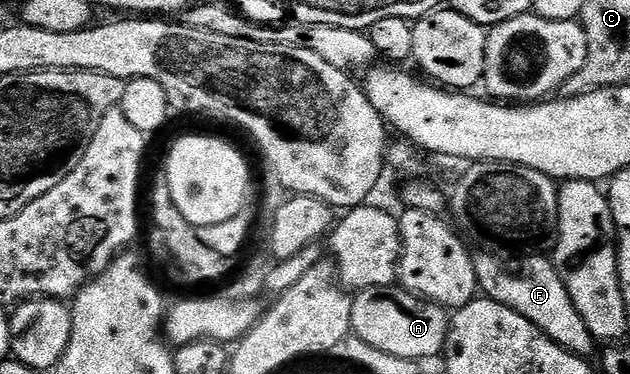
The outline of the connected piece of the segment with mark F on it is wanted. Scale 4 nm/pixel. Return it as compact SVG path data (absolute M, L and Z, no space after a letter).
M478 251L473 257L475 262L475 278L477 287L488 299L499 302L527 318L540 332L547 334L561 348L582 358L592 357L595 341L591 330L579 318L579 310L575 310L575 302L571 302L571 294L567 294L567 286L563 286L563 278L559 278L557 267L548 255L530 256L524 261L525 269L521 276L501 268L502 261L493 253Z

